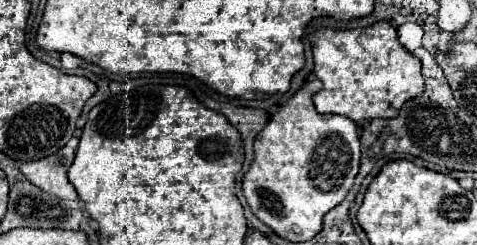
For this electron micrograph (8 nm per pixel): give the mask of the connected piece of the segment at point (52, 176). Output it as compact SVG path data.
M71 147L59 149L55 155L49 155L39 161L21 163L21 173L45 193L59 197L59 199L77 199L75 187L67 179L67 171L73 163L75 151Z

